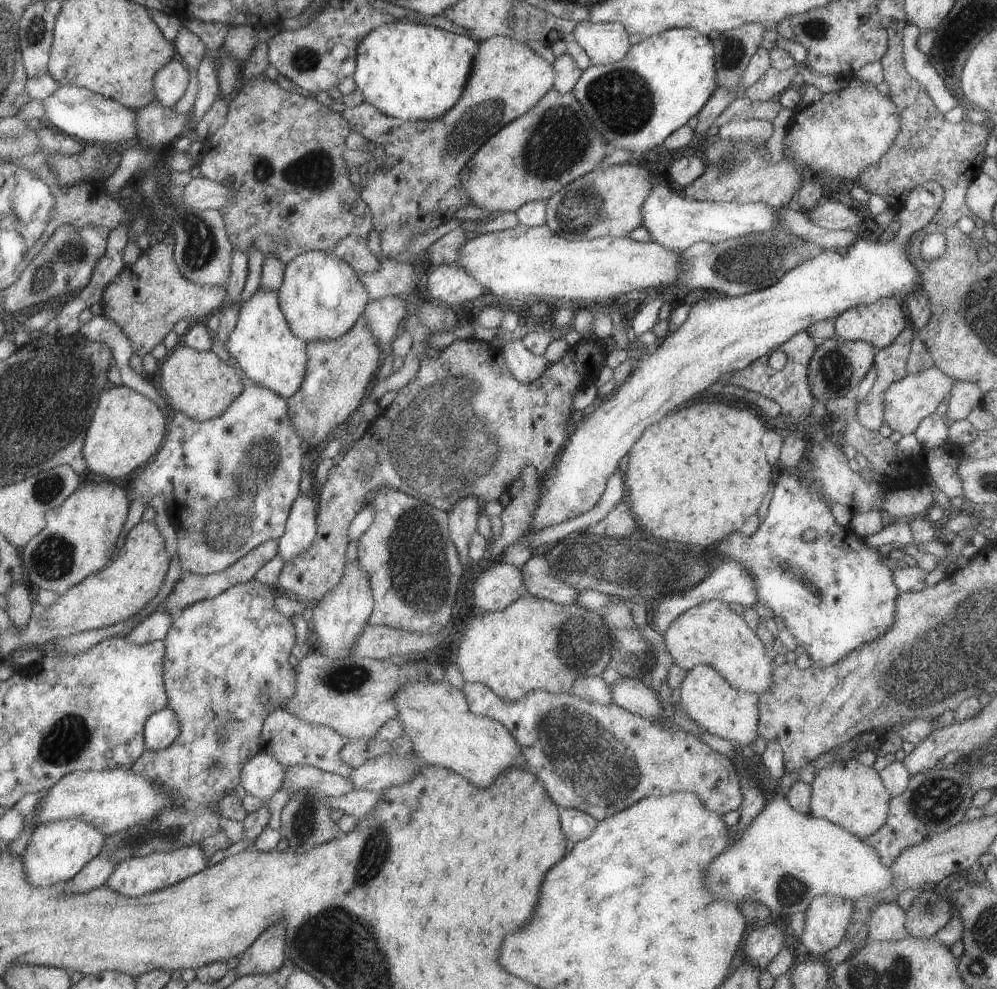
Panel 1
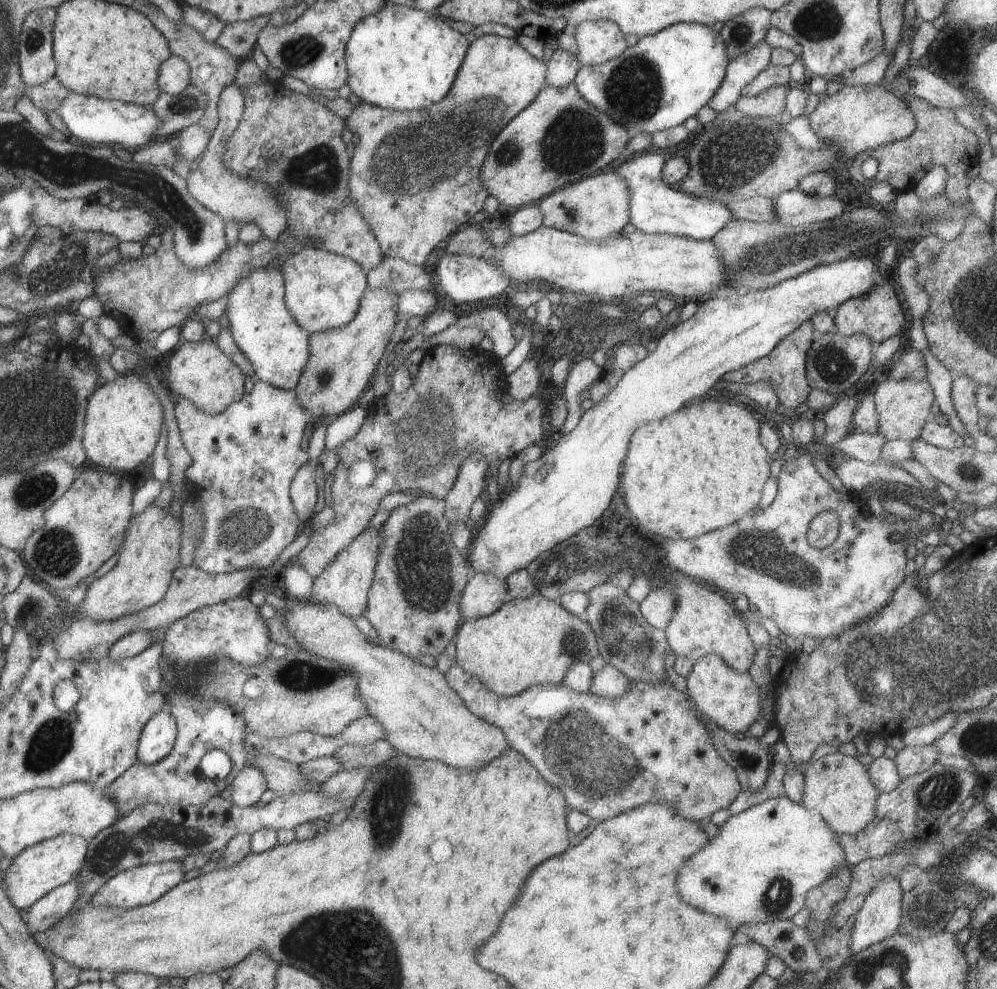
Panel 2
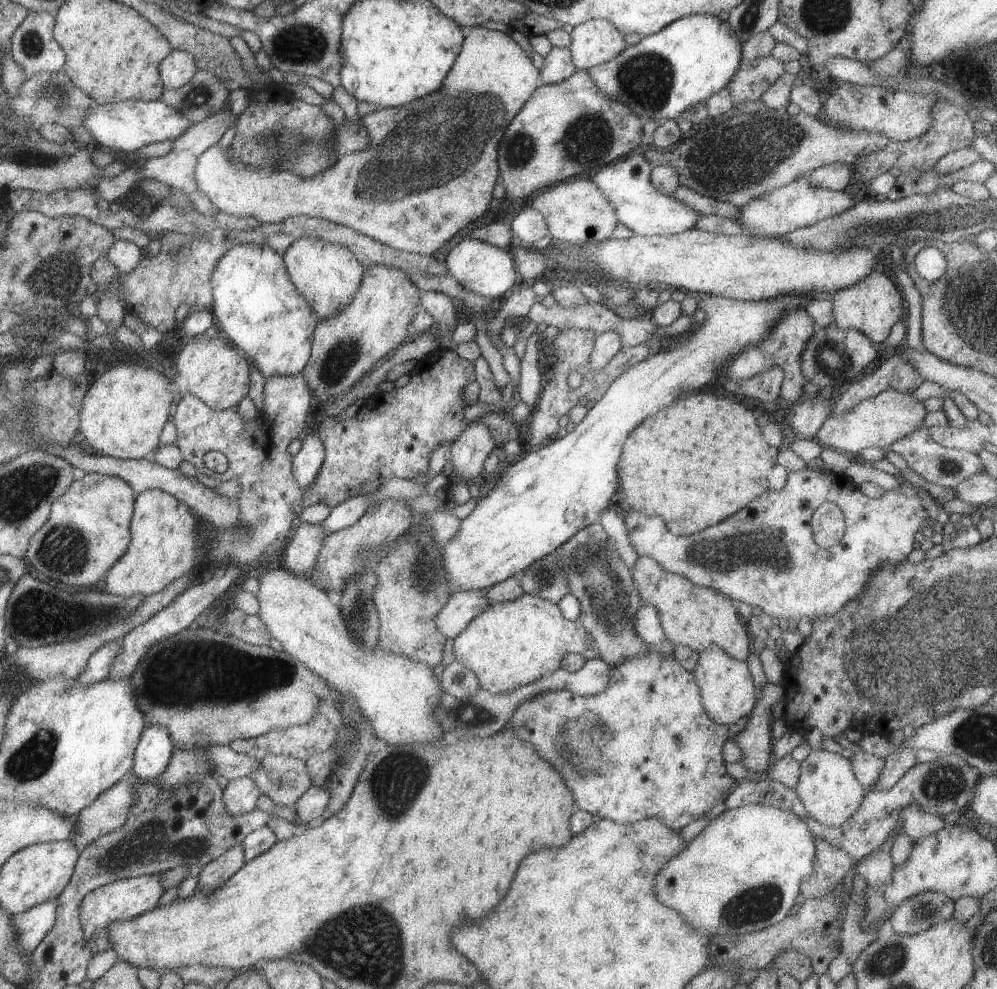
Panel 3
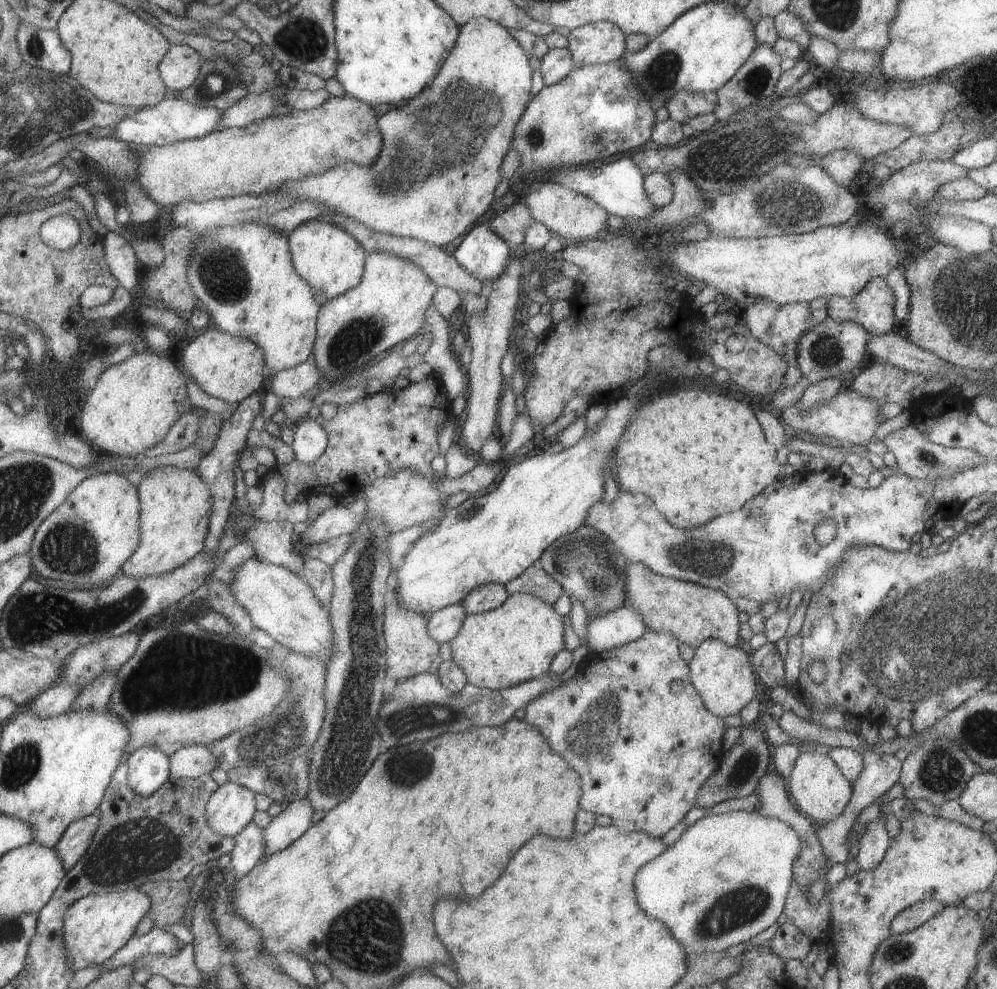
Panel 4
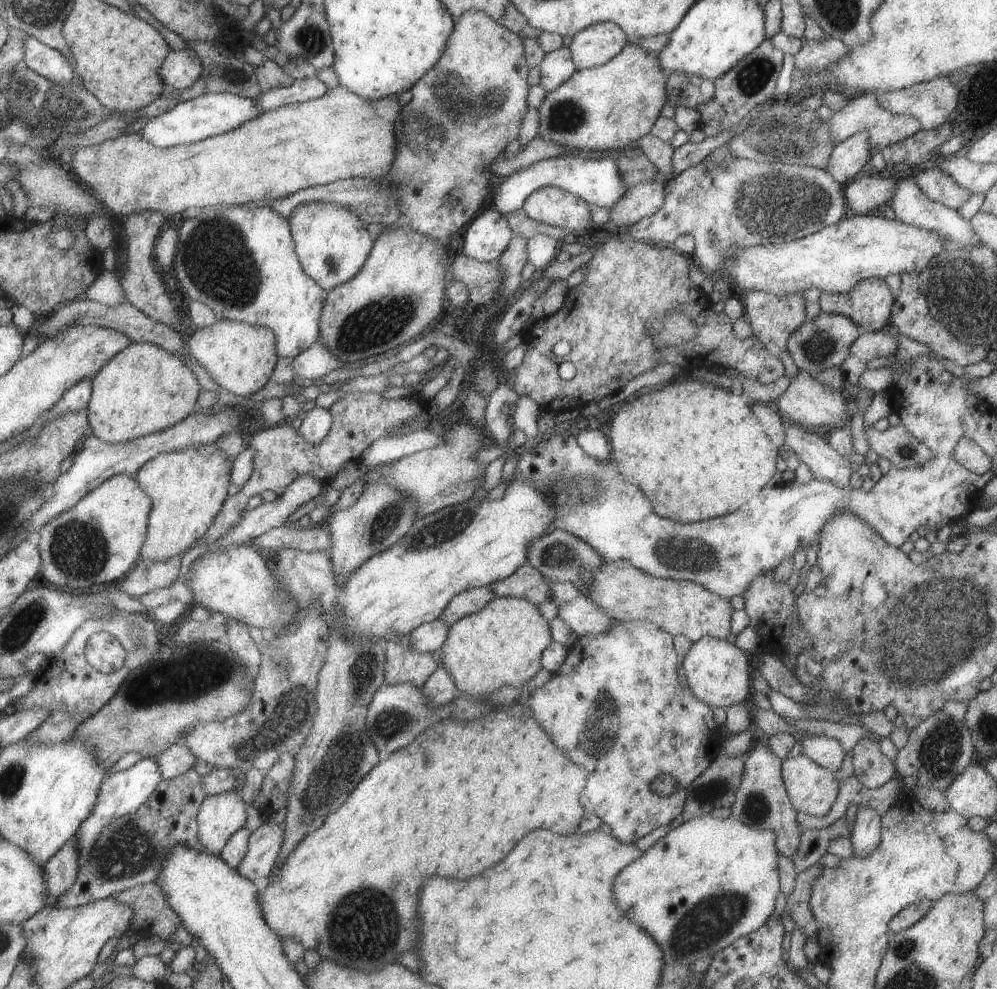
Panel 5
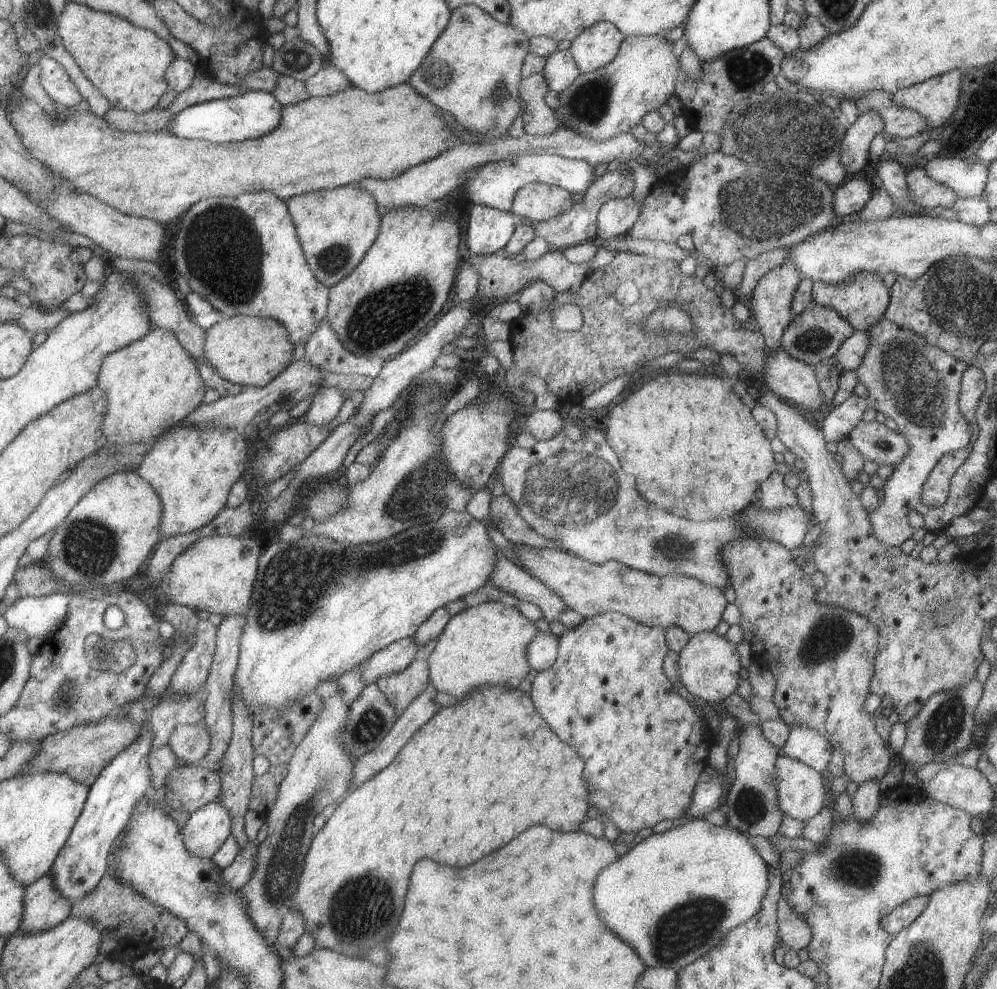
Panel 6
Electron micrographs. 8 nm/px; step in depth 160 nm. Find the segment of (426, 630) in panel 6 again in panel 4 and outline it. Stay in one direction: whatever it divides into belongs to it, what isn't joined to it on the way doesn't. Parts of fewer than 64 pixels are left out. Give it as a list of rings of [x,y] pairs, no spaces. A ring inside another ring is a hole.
[[[487,583],[471,589],[469,594],[461,600],[461,604],[467,616],[497,608],[507,595],[501,583]]]

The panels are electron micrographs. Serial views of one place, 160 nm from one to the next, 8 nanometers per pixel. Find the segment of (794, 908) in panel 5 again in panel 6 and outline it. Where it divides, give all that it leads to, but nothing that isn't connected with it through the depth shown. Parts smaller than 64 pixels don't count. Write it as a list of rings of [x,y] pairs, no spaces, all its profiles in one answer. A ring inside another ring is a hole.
[[[780,895],[777,902],[777,938],[791,950],[799,951],[806,948],[811,940],[811,930],[807,922],[795,913],[787,898]]]

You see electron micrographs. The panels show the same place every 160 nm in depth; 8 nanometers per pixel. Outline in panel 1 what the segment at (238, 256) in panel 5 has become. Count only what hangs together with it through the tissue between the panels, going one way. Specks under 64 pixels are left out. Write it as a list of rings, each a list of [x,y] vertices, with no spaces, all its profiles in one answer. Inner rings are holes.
[[[257,287],[255,292],[239,304],[238,319],[235,328],[229,334],[226,348],[231,356],[232,364],[238,365],[241,372],[255,385],[259,385],[286,399],[290,397],[301,384],[305,376],[306,362],[306,342],[297,338],[288,327],[287,321],[278,305],[278,291]]]

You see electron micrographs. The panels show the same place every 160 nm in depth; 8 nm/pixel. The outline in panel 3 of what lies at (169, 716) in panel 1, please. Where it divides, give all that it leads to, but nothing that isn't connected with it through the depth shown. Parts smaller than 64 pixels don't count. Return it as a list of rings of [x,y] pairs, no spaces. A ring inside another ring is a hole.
[[[157,725],[145,727],[133,751],[132,774],[142,781],[158,779],[169,764],[174,749],[165,728]]]

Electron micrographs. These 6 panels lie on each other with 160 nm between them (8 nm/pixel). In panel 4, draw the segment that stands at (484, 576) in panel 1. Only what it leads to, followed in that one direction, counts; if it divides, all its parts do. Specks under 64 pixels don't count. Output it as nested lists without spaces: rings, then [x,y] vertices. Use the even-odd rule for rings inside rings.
[[[457,603],[435,611],[427,618],[427,634],[437,643],[448,643],[466,617],[463,605]]]

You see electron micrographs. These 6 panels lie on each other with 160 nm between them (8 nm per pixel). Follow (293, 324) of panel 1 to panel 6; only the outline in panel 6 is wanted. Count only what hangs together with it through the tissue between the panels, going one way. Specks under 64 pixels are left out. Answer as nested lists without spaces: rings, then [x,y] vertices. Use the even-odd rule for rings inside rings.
[[[354,184],[296,195],[285,206],[311,274],[327,289],[351,274],[378,236],[377,206],[367,192]]]

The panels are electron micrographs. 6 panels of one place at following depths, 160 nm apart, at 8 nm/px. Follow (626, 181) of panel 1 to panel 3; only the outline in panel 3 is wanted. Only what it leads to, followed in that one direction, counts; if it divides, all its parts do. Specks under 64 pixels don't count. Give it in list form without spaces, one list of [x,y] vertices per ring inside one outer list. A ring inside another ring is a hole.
[[[569,180],[550,186],[532,200],[532,205],[545,219],[548,235],[555,240],[584,245],[609,239],[618,223],[616,212],[604,194],[589,180]]]

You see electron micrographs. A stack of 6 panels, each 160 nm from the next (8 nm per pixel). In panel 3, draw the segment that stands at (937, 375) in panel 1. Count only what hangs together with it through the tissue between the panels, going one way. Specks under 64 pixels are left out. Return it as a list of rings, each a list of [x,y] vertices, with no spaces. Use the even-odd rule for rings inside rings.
[[[889,389],[874,397],[860,400],[852,409],[843,414],[829,415],[817,429],[814,437],[823,446],[831,447],[857,457],[861,448],[888,447],[898,438],[904,437],[912,430],[922,426],[921,421],[926,413],[921,401],[911,398],[911,393]]]

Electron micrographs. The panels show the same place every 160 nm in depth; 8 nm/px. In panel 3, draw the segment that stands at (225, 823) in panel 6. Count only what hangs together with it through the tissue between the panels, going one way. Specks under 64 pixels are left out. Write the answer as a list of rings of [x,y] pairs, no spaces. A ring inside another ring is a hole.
[[[249,777],[228,780],[221,790],[222,803],[228,815],[242,815],[256,808],[260,790]]]

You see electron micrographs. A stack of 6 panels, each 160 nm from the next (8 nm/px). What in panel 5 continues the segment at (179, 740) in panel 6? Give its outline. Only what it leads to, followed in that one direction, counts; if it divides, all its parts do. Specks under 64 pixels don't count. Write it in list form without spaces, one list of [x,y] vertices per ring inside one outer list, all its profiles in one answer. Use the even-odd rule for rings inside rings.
[[[313,604],[310,607],[310,610],[306,611],[305,616],[303,616],[303,618],[297,622],[294,630],[289,630],[286,634],[281,634],[280,636],[275,636],[274,638],[270,635],[259,647],[261,650],[261,663],[258,667],[258,674],[255,676],[253,682],[253,691],[250,693],[248,704],[244,710],[236,713],[235,715],[230,715],[223,721],[199,722],[196,725],[192,725],[188,731],[182,734],[179,744],[181,744],[185,749],[188,749],[189,753],[193,754],[195,759],[205,762],[214,769],[228,769],[235,767],[243,772],[250,769],[258,769],[261,770],[263,774],[265,774],[266,771],[274,765],[275,760],[277,760],[277,758],[279,758],[279,756],[283,753],[295,753],[299,749],[299,746],[303,745],[303,742],[305,741],[305,738],[311,729],[312,719],[315,715],[316,703],[314,700],[314,693],[318,682],[319,670],[321,669],[321,666],[323,666],[324,659],[326,658],[326,649],[328,648],[329,638],[328,634],[329,631],[320,616],[320,609],[318,608],[318,605]]]

